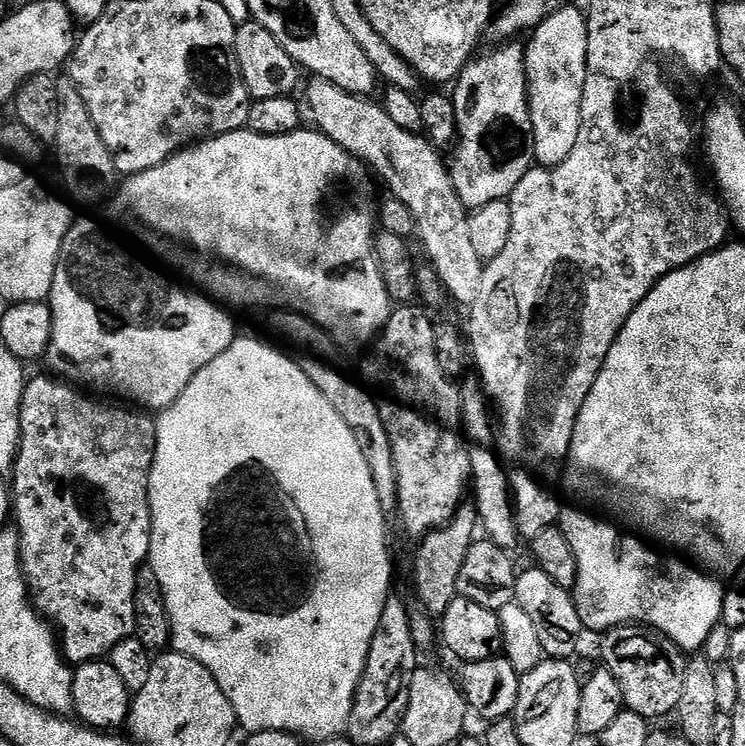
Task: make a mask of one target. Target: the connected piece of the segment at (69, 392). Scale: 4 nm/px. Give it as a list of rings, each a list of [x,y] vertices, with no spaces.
[[[51,375],[36,376],[27,381],[24,385],[24,393],[22,394],[22,406],[20,407],[20,449],[16,455],[16,465],[10,473],[10,487],[12,490],[12,502],[14,505],[14,524],[20,534],[20,565],[24,571],[24,581],[28,587],[28,596],[32,600],[32,605],[37,612],[52,625],[53,629],[58,633],[58,643],[60,651],[69,665],[85,664],[91,660],[103,660],[114,650],[114,646],[118,646],[118,642],[133,639],[136,631],[136,615],[134,614],[134,590],[136,589],[136,579],[141,568],[145,567],[148,551],[150,550],[150,538],[152,537],[152,511],[150,510],[150,502],[148,501],[148,475],[152,473],[152,459],[156,453],[156,420],[151,415],[145,414],[140,410],[133,410],[128,406],[120,406],[124,408],[111,408],[108,404],[99,404],[96,400],[91,400],[88,396],[83,396],[79,387],[73,386],[71,383],[65,382],[59,378],[53,378]]]

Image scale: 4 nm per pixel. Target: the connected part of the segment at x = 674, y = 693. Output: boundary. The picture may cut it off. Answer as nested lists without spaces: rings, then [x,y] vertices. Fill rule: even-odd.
[[[643,626],[612,628],[603,633],[601,640],[604,640],[600,644],[603,667],[618,678],[625,709],[649,722],[671,717],[682,699],[682,682],[686,682],[688,669],[688,660],[681,648],[655,628]]]

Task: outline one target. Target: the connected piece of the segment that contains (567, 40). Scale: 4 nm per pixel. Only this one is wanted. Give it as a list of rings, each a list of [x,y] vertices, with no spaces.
[[[575,6],[548,16],[531,33],[526,44],[528,105],[534,122],[536,159],[543,167],[552,168],[566,158],[578,142],[582,118],[582,94],[586,86],[588,57],[588,21]]]

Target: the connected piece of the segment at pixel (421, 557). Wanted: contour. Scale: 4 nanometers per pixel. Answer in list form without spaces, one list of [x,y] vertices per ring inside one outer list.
[[[457,514],[443,528],[429,532],[423,537],[420,549],[416,552],[416,561],[412,564],[412,580],[416,583],[416,596],[420,599],[419,607],[433,618],[446,614],[450,602],[458,595],[458,574],[466,563],[466,554],[478,532],[478,520],[475,515]]]

